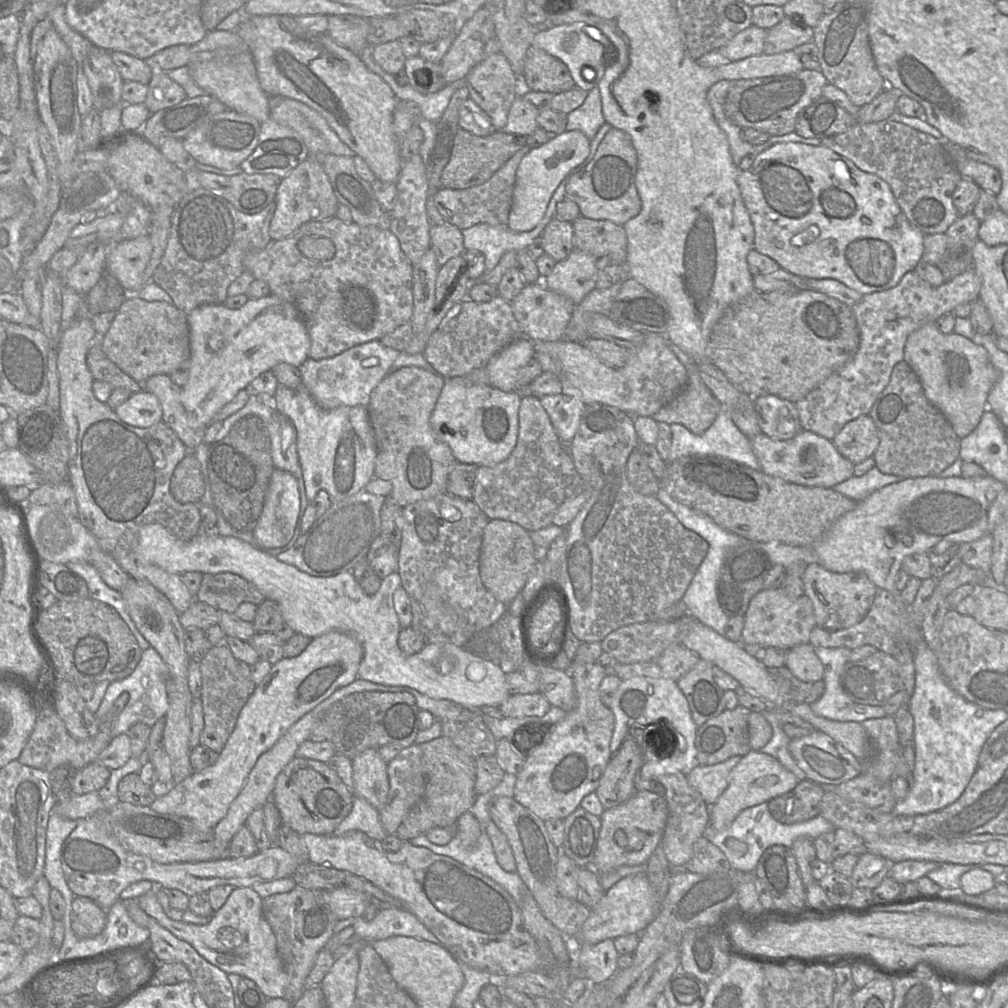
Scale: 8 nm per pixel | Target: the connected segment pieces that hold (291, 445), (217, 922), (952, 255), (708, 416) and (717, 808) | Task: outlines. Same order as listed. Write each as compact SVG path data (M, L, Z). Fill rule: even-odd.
M250 396L247 403L242 409L240 409L239 411L237 411L236 413L232 414L231 416L229 416L228 418L222 421L223 425L216 435L216 441L223 439L229 433L234 423L248 414L256 414L260 416L268 428L269 435L270 435L270 442L271 442L272 462L273 462L274 468L291 473L296 478L297 483L298 483L299 496L300 496L300 509L299 509L299 513L297 516L293 536L287 544L287 549L288 549L292 545L294 545L295 540L297 539L297 536L299 537L301 534L302 517L303 517L303 514L305 512L307 505L309 504L307 500L307 496L306 496L302 469L301 469L298 452L297 452L296 431L295 431L294 425L292 424L291 420L285 415L283 415L282 413L280 413L275 408L273 402L268 403L267 401L263 401L260 397Z
M153 885L148 892L137 899L139 907L149 917L156 920L160 926L167 929L178 939L190 944L199 955L226 974L238 974L241 977L254 981L268 999L275 997L285 998L288 976L277 952L276 937L263 915L263 899L258 893L251 887L234 888L224 905L219 910L213 912L208 924L194 925L182 921L174 921L166 916L165 910L161 907L157 898L157 892L160 889L163 888Z
M972 213L958 217L945 232L947 246L936 266L945 281L973 268L973 248L978 239L981 221Z
M677 346L672 349L686 367L688 381L684 389L652 418L657 422L679 423L694 434L705 432L716 420L721 403L701 379L696 360L689 357Z
M751 750L734 767L728 787L711 806L709 826L715 831L725 830L743 810L786 794L792 791L798 783L799 779L778 759L760 751Z

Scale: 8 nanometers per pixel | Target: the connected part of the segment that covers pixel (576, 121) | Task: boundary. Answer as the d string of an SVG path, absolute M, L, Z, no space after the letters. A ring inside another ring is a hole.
M595 86L583 104L567 114L566 130L579 130L591 141L604 123L600 90Z

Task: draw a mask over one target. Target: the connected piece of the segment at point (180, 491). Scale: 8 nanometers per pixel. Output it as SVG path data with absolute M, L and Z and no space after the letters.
M188 450L170 480L170 492L180 503L198 504L204 494L204 479L195 453Z

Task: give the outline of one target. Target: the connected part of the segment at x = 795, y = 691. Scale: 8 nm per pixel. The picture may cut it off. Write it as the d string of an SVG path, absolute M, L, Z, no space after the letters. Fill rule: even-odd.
M786 667L768 668L769 673L784 697L784 704L813 704L825 691L825 682L803 682Z

